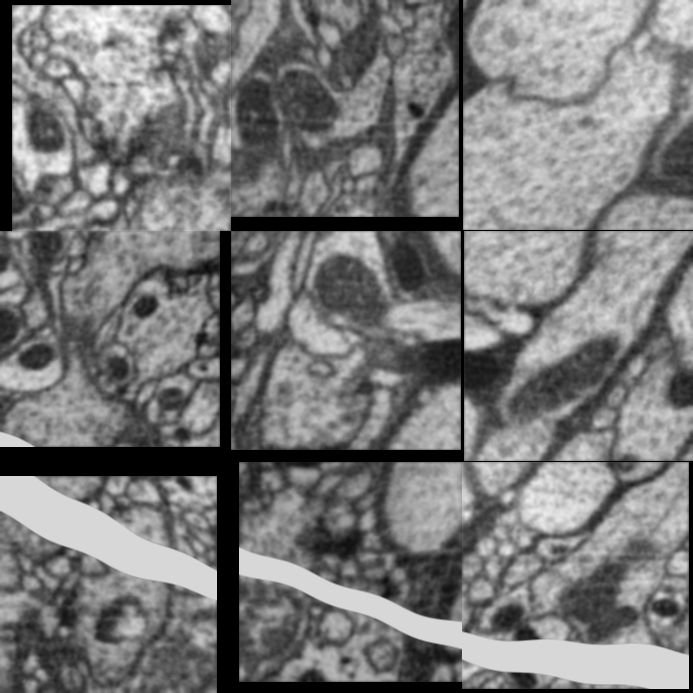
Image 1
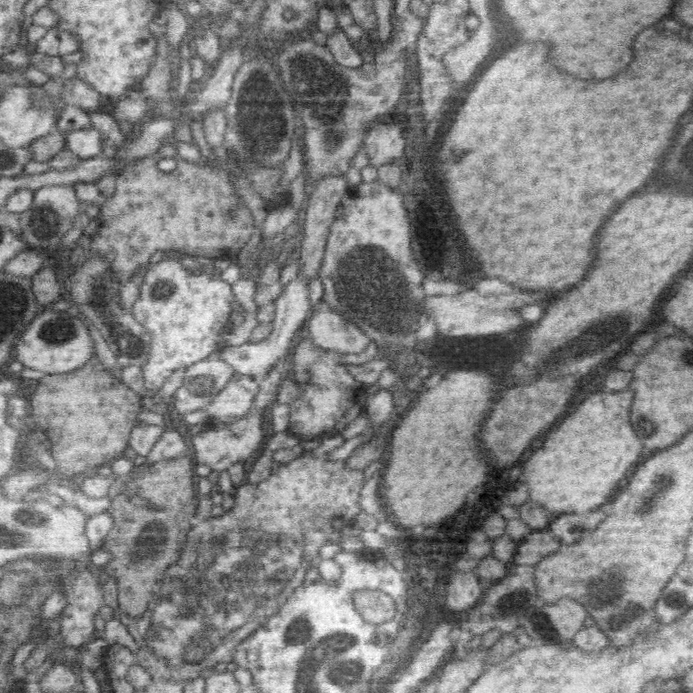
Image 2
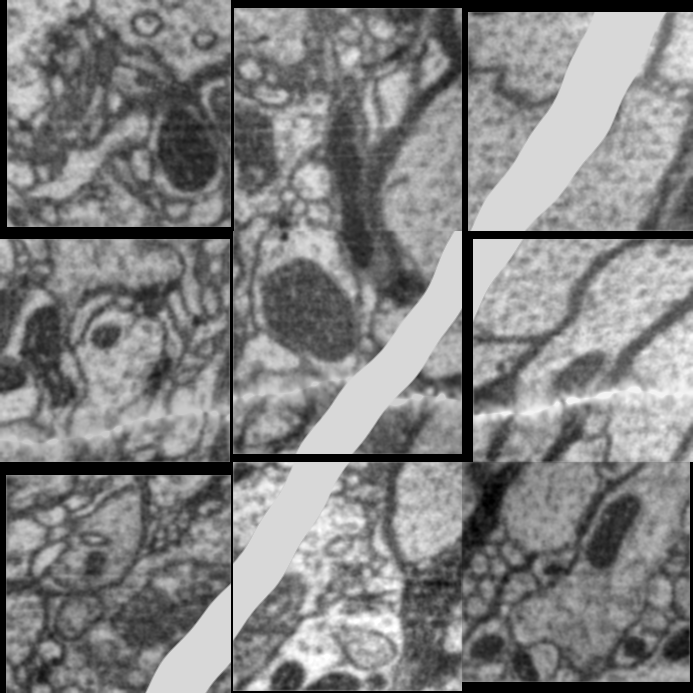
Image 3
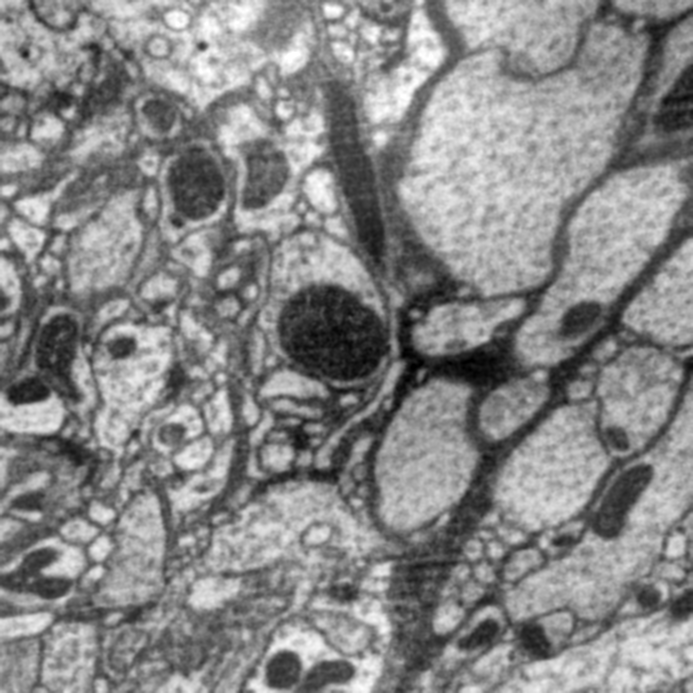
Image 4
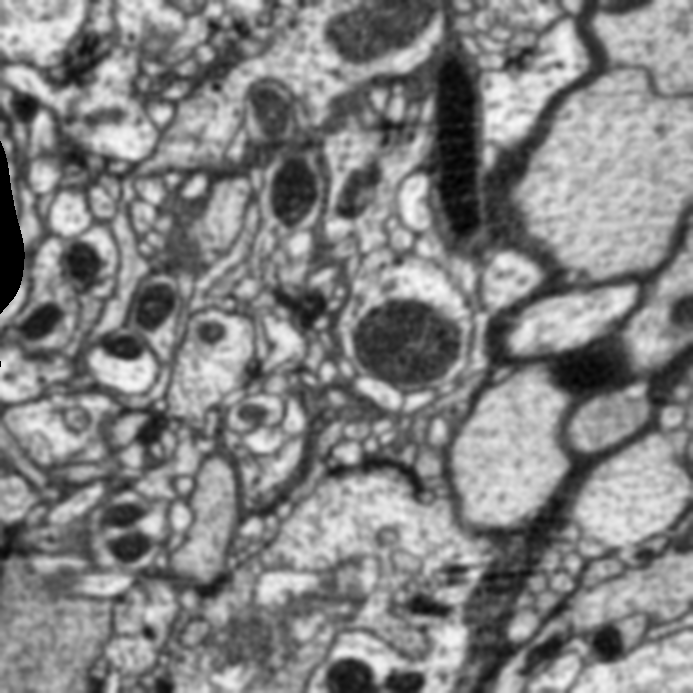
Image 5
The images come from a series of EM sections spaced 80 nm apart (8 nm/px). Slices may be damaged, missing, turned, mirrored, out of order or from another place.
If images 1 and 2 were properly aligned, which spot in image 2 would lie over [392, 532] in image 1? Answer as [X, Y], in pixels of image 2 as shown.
[383, 515]

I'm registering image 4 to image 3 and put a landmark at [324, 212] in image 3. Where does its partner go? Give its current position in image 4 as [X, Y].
[336, 216]

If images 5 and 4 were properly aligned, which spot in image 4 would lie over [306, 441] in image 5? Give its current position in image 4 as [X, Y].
[235, 452]

